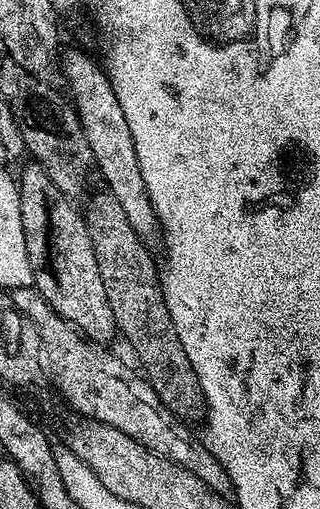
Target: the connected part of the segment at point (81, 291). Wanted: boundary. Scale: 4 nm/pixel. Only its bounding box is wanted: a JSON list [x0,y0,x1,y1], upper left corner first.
[18,162,117,345]

